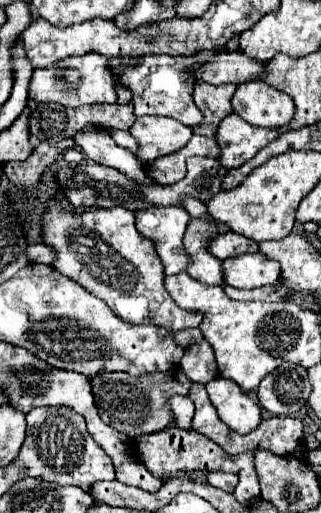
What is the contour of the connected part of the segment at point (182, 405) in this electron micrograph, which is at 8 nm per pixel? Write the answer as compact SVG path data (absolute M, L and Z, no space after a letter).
M177 395L177 397L173 397L169 401L169 407L173 411L173 423L171 425L181 427L181 429L189 429L191 427L191 419L193 419L193 411L195 411L191 399Z

